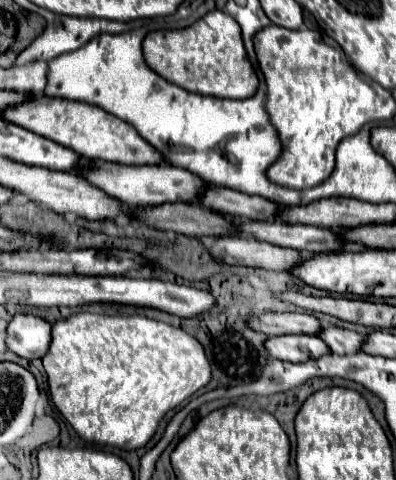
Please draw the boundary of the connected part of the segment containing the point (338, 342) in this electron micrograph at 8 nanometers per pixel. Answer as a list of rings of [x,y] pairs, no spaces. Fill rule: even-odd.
[[[325,327],[319,337],[333,349],[333,353],[349,355],[349,353],[361,353],[361,345],[365,343],[367,335],[339,327]]]

